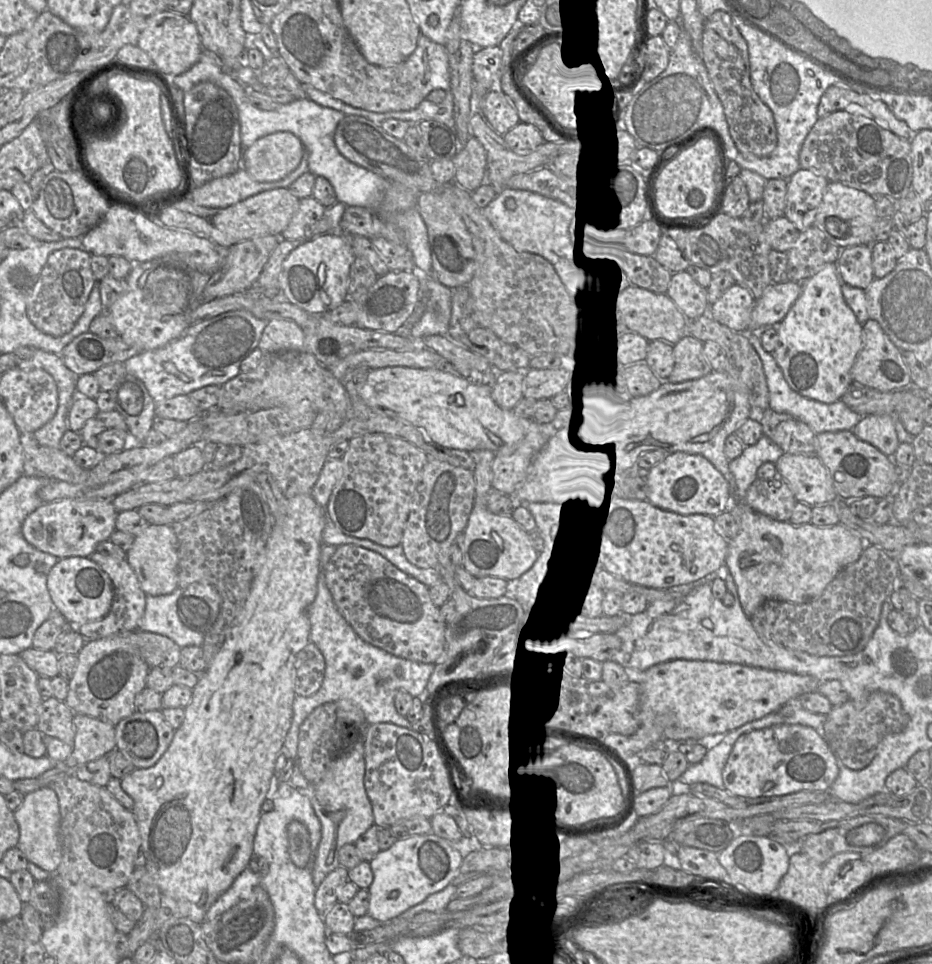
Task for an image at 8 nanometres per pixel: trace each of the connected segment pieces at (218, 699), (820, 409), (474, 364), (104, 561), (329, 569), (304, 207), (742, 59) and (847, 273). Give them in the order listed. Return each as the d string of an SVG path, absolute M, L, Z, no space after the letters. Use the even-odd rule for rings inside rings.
M299 494L288 498L287 514L284 520L275 520L265 547L265 560L255 575L249 596L236 619L221 649L207 669L199 674L199 680L192 690L192 699L184 708L185 717L181 726L175 730L173 739L161 758L150 768L135 768L121 778L121 787L134 801L132 813L135 816L141 835L141 851L146 858L145 867L163 895L177 901L180 917L202 924L205 913L216 899L225 892L235 878L247 867L253 853L253 842L261 816L261 806L266 799L270 781L275 774L277 756L282 753L287 733L293 717L293 701L296 697L296 659L298 653L310 642L310 621L308 608L317 595L320 554L323 546L322 533L326 524L326 509L321 507L311 494Z
M747 331L746 337L759 354L769 390L769 407L779 413L787 413L798 420L805 422L816 434L822 432L836 432L842 430L852 430L863 418L862 415L850 409L842 400L834 403L823 403L802 396L794 391L787 383L784 374L777 364L773 354L767 352L762 344L760 335Z
M430 335L421 340L421 343L438 353L444 360L454 366L454 368L464 378L469 378L471 370L485 373L490 370L490 362L483 356L471 352L463 345L452 341L447 335Z
M94 552L91 560L97 563L111 579L113 585L113 600L109 612L101 619L74 626L86 640L96 640L113 636L122 632L132 632L138 629L138 624L144 615L146 594L141 589L136 574L126 559L117 559Z
M340 545L331 556L325 571L326 585L346 622L365 642L394 656L436 664L443 656L446 623L431 600L429 587L404 573L376 552L355 545Z
M313 197L300 199L297 211L281 233L285 240L303 239L325 214L326 208Z
M716 11L706 19L702 61L723 105L729 132L737 149L745 155L769 157L777 147L774 116L753 89L746 41L732 23L730 16L723 11Z
M871 245L841 248L836 264L839 277L850 286L866 289L875 278Z

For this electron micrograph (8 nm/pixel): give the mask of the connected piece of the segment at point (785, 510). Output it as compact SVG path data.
M776 474L770 480L757 478L749 487L745 502L755 511L770 518L778 521L789 521L798 501L785 479Z

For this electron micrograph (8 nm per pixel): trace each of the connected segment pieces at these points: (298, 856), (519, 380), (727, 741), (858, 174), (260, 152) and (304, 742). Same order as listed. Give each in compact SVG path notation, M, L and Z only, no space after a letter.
M298 820L287 826L288 853L292 863L301 869L312 870L316 852L311 848L312 835L305 824Z
M526 371L499 372L492 390L493 400L505 410L513 410L524 398L523 381Z
M757 720L748 722L737 729L726 733L724 735L724 737L718 737L716 739L716 741L713 744L711 744L711 747L708 749L705 757L702 759L702 761L700 761L699 763L694 764L694 765L689 765L688 768L686 769L686 771L677 780L679 780L681 783L687 784L689 786L691 786L692 784L695 784L695 783L707 783L716 788L724 789L724 783L723 783L723 779L722 779L722 771L728 760L729 754L730 754L735 742L738 740L738 738L741 735L746 734L750 731L753 731L752 723L755 721L757 721Z
M840 110L819 118L804 140L799 165L801 169L810 170L828 182L840 182L873 197L885 196L895 203L912 190L910 141L861 112Z
M275 132L255 141L242 153L242 166L258 182L284 179L301 163L304 146L290 132Z
M347 700L328 702L312 711L300 726L296 764L312 784L319 783L335 761L355 740L363 740L369 724L363 711Z

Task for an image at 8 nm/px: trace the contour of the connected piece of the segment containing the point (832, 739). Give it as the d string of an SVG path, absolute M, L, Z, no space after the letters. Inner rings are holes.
M880 690L872 692L865 701L848 700L834 706L826 717L822 737L831 752L847 768L859 771L866 768L876 755L881 739L888 734L902 732L909 724L909 715L903 710L900 700Z

